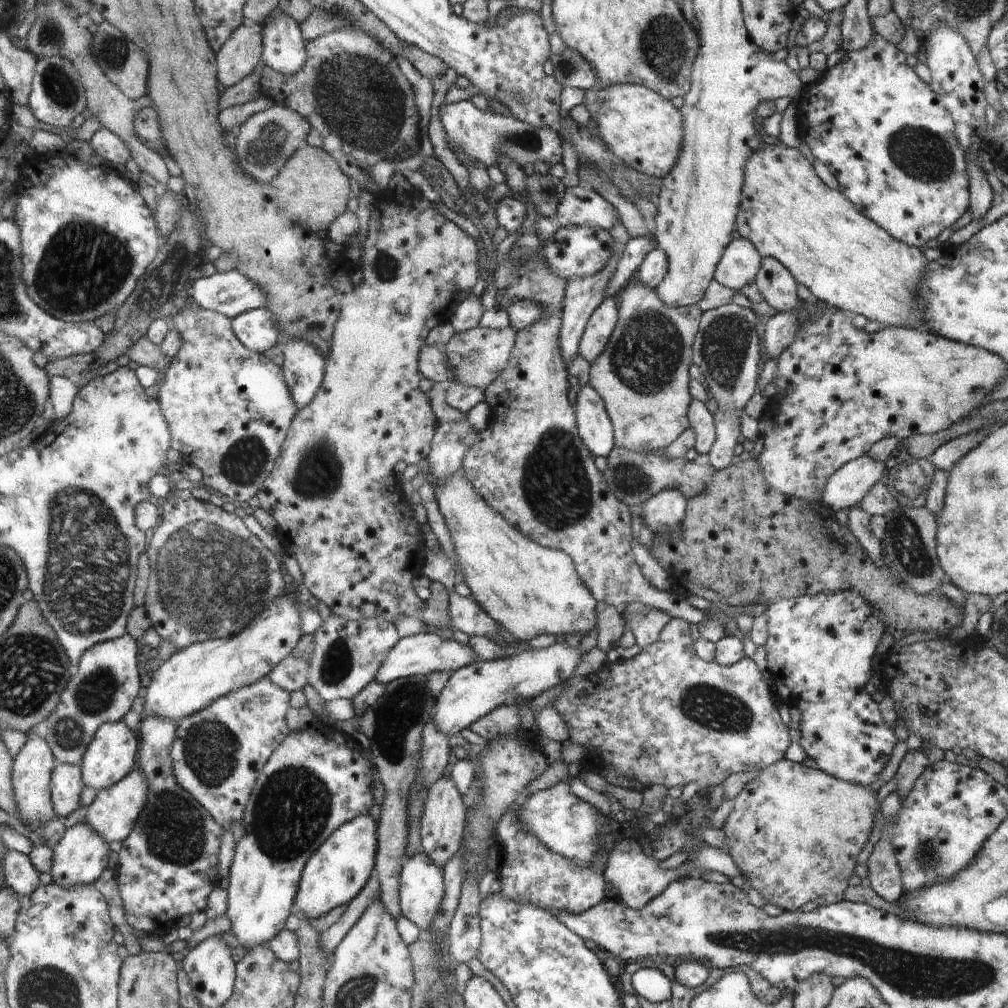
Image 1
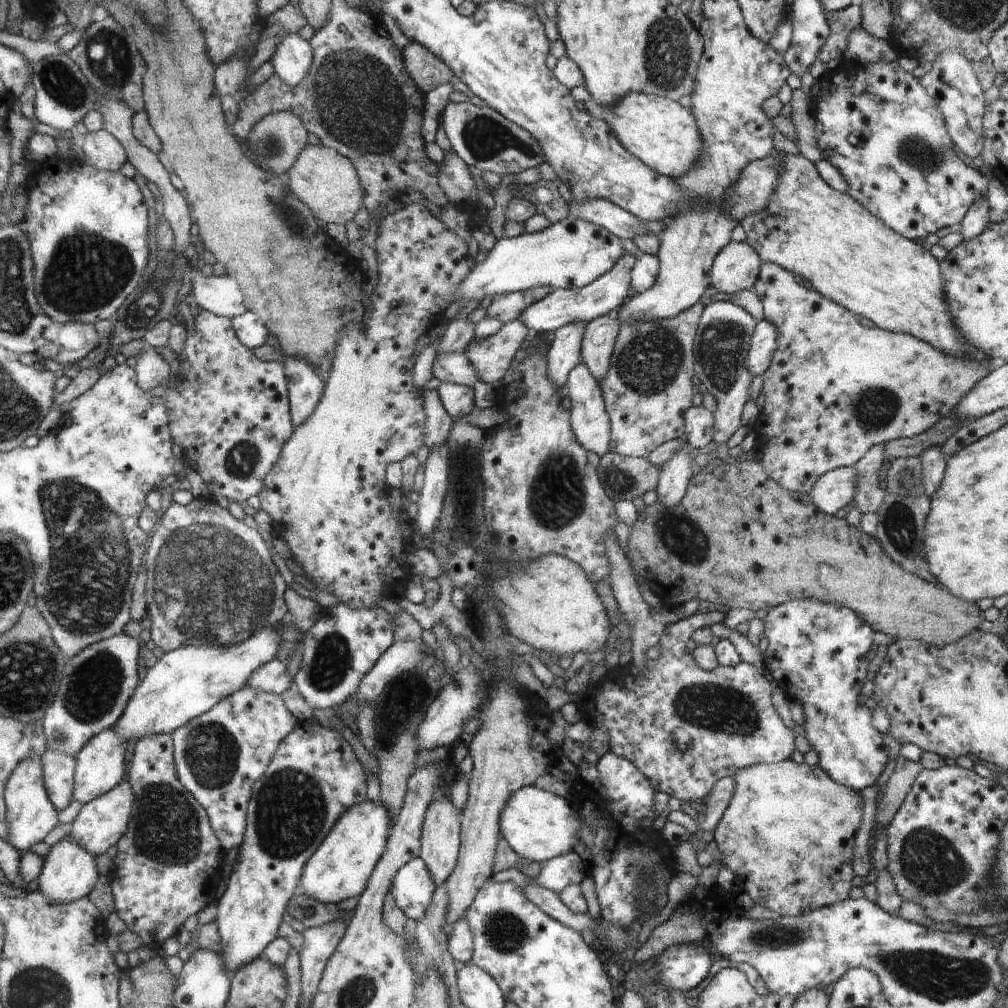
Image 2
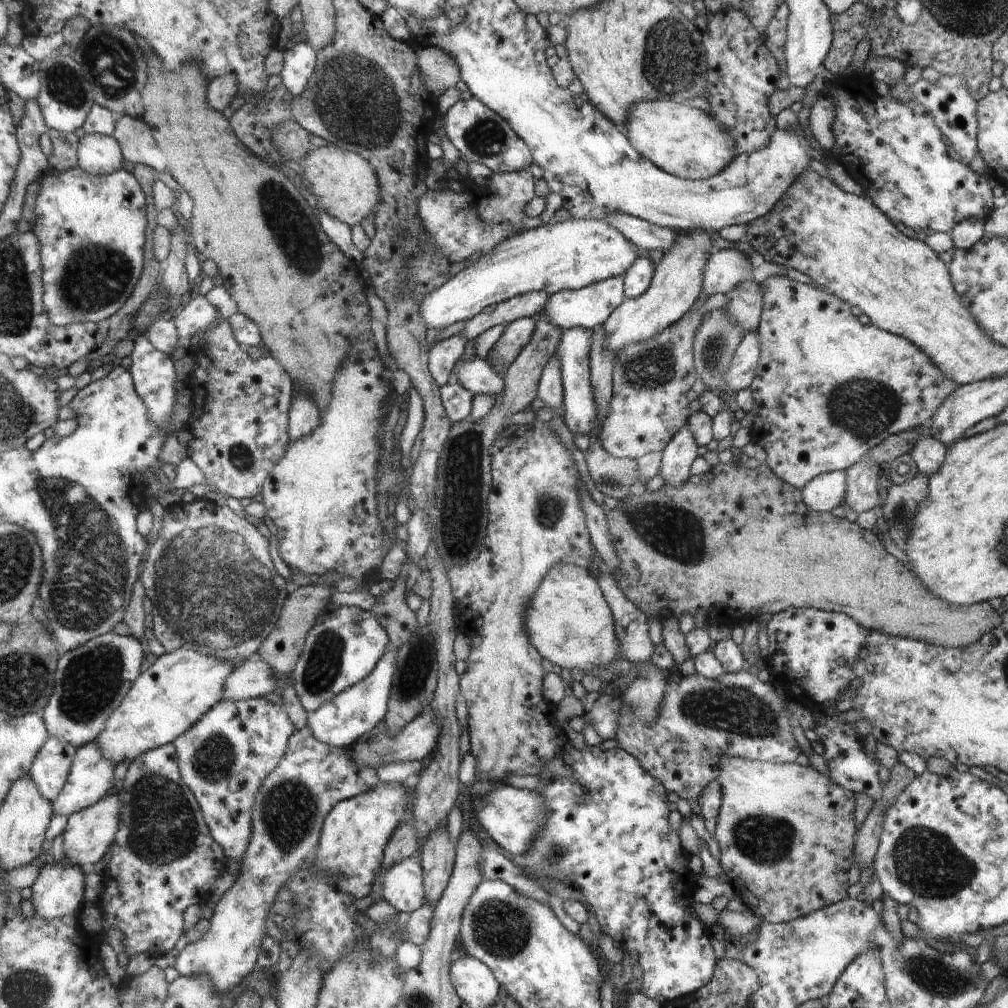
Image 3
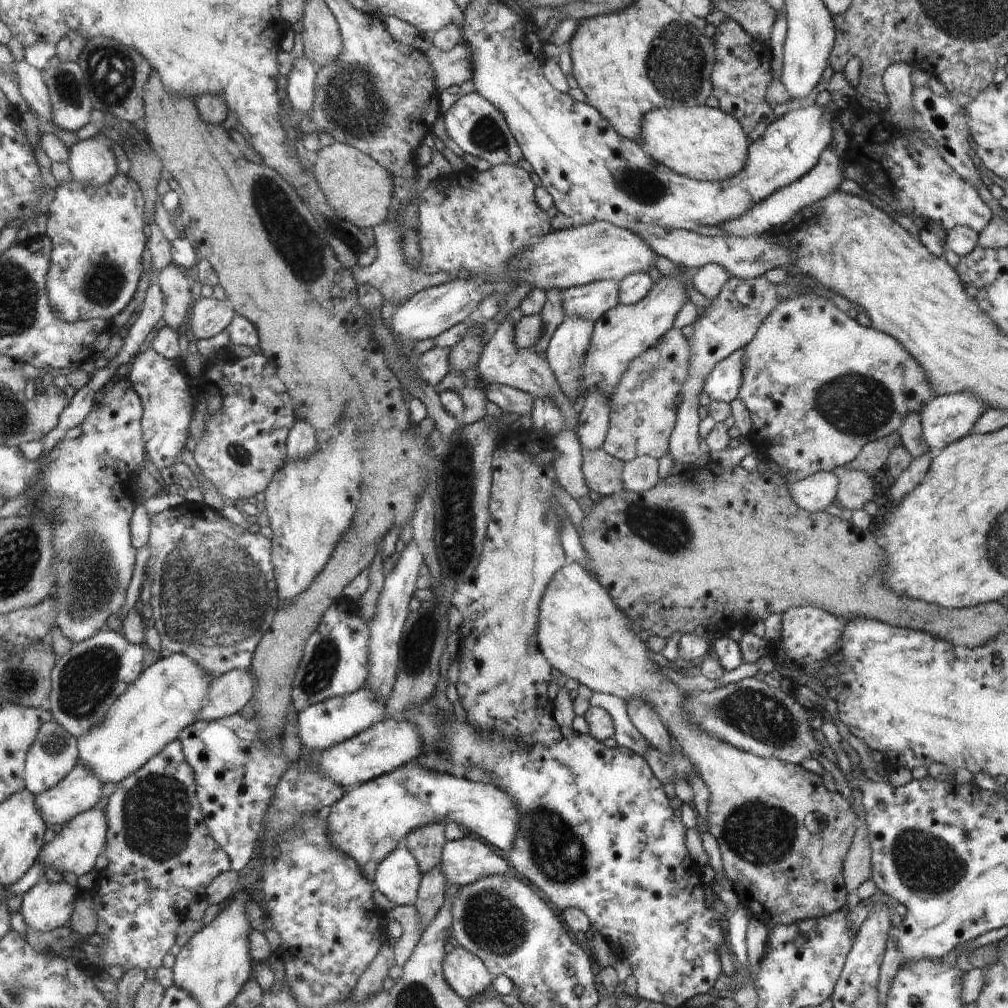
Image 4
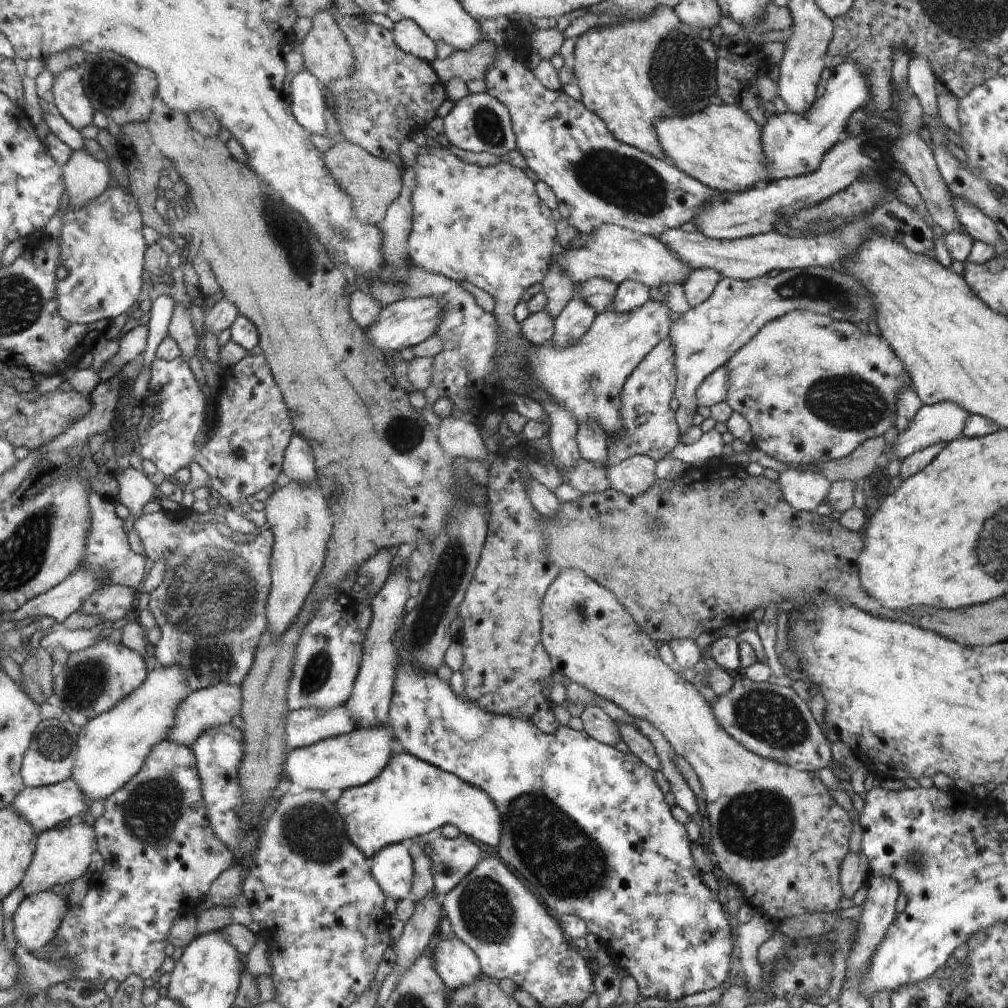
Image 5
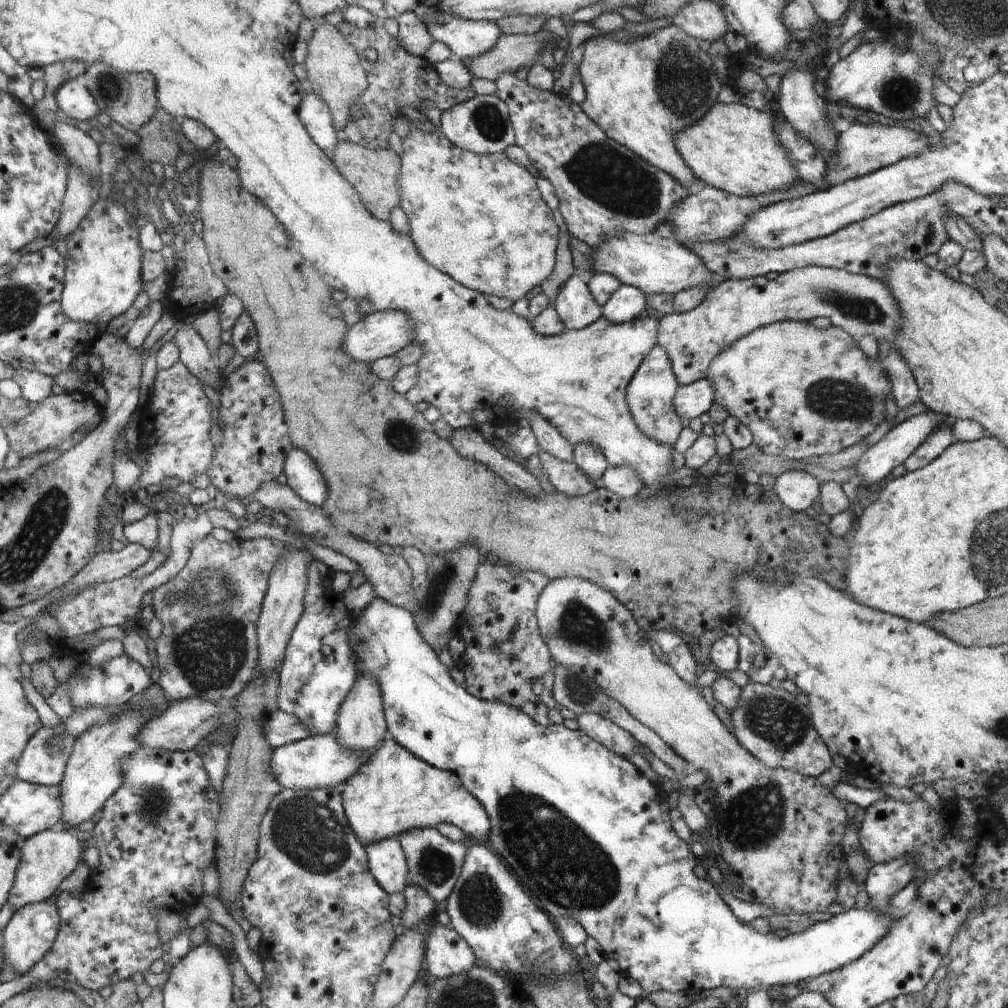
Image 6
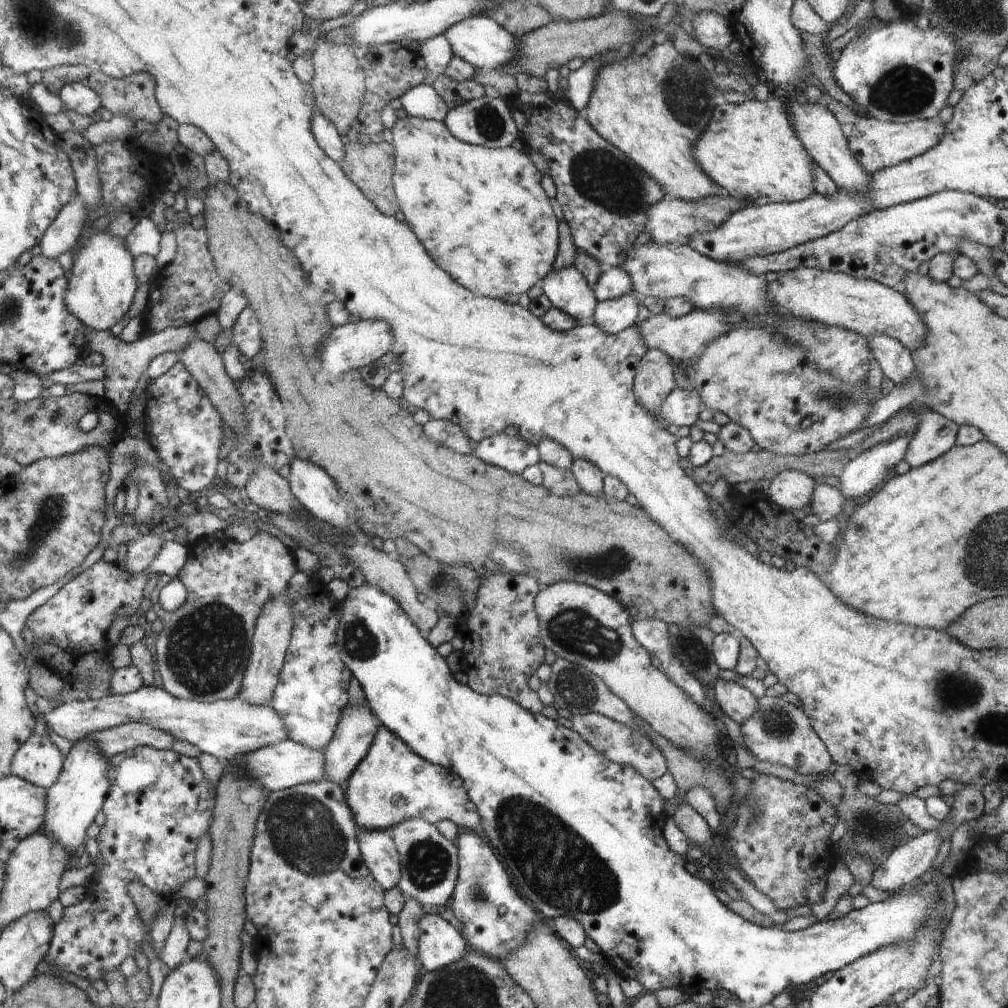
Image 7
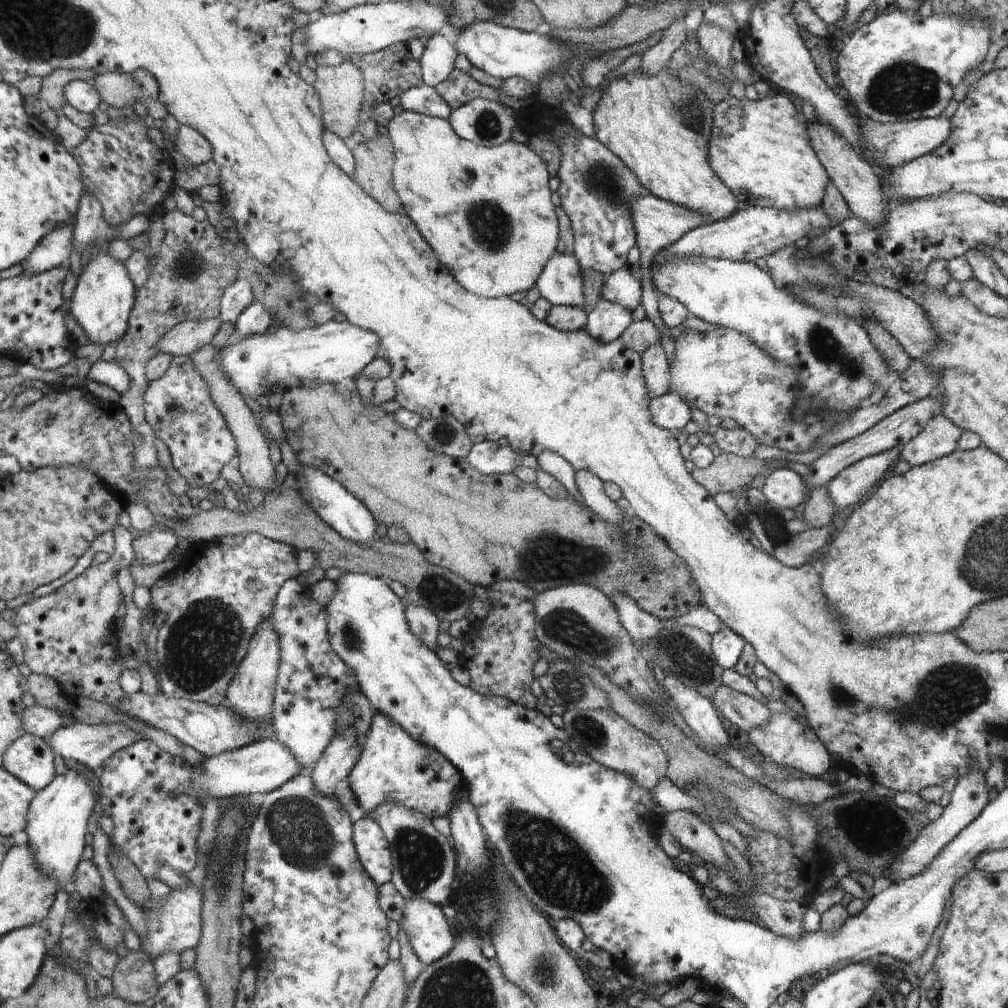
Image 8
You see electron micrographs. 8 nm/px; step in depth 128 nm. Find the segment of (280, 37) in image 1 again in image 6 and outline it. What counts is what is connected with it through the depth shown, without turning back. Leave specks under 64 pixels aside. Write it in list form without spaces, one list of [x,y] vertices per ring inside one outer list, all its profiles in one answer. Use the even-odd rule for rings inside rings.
[[[310,85],[308,90],[304,90],[304,100],[300,106],[299,116],[315,143],[324,152],[333,153],[339,142],[336,139],[337,131],[330,110],[326,102],[318,94],[314,94]]]

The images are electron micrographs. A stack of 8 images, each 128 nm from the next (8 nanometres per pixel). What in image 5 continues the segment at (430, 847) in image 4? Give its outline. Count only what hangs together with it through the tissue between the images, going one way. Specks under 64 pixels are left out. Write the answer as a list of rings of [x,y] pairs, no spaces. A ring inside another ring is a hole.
[[[423,837],[413,840],[410,852],[414,857],[414,887],[411,890],[410,900],[415,904],[418,900],[422,900],[428,894],[435,894],[433,886],[432,872],[430,872],[430,858],[424,850],[425,839]]]

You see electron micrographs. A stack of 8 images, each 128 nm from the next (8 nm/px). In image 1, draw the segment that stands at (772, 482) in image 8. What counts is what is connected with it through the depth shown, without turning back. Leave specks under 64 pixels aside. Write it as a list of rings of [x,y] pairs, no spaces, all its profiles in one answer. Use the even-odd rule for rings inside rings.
[[[867,454],[849,461],[832,474],[821,500],[834,511],[862,504],[868,491],[883,479],[885,470],[884,461]]]

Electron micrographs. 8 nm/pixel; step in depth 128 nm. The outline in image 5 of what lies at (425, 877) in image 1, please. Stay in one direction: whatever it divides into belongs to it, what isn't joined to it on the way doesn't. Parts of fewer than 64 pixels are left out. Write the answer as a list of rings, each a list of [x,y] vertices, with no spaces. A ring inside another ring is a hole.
[[[401,843],[389,845],[370,859],[375,882],[388,899],[409,899],[414,887],[415,862],[410,850]]]

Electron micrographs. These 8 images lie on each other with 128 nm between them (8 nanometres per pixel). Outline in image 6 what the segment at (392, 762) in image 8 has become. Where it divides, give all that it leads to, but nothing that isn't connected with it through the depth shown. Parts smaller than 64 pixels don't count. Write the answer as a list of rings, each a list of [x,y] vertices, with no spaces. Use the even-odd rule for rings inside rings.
[[[383,740],[367,756],[362,769],[341,785],[343,808],[352,831],[366,848],[384,838],[397,838],[416,828],[452,824],[478,842],[488,844],[491,818],[486,808],[452,771],[444,771],[412,755],[398,742]]]

